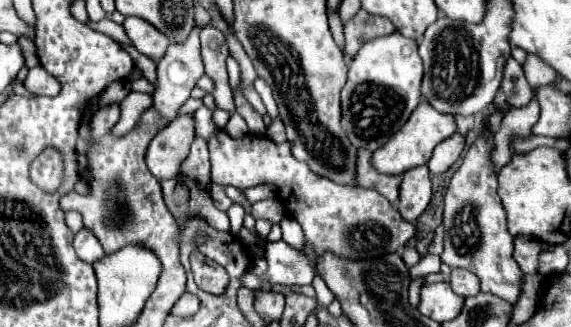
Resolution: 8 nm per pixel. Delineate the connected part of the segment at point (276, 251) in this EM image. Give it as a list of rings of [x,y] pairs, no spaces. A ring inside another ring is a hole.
[[[274,242],[266,244],[266,260],[268,260],[268,270],[262,278],[258,276],[242,276],[242,284],[250,290],[262,290],[262,284],[280,284],[280,286],[304,286],[312,284],[316,276],[316,268],[306,260],[302,252],[292,252],[288,244]]]

